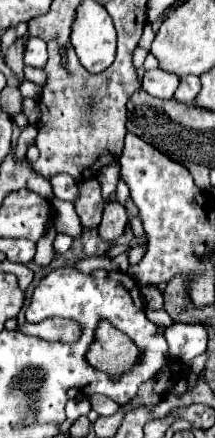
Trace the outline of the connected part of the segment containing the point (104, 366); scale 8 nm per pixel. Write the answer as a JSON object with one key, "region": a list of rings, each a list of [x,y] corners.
{"region":[[[101,321],[95,343],[87,351],[87,361],[101,371],[121,375],[137,361],[137,347],[123,333],[117,333],[117,329],[107,321]]]}

